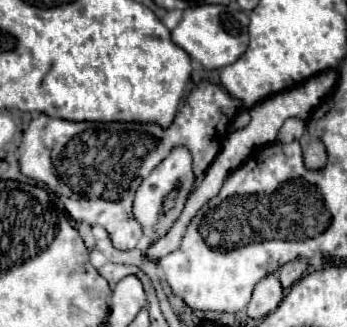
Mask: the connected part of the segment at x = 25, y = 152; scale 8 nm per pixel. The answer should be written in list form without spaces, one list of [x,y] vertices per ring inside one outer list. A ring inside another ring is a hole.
[[[202,79],[190,89],[176,119],[166,129],[158,123],[76,123],[40,113],[24,131],[20,143],[20,169],[26,177],[48,185],[58,195],[81,237],[81,225],[82,230],[103,228],[116,249],[134,249],[142,237],[142,225],[132,213],[140,183],[174,147],[186,147],[190,151],[194,175],[202,177],[220,151],[228,135],[228,125],[240,109],[244,109],[240,99],[232,97],[224,87]],[[102,173],[106,179],[102,179]]]

